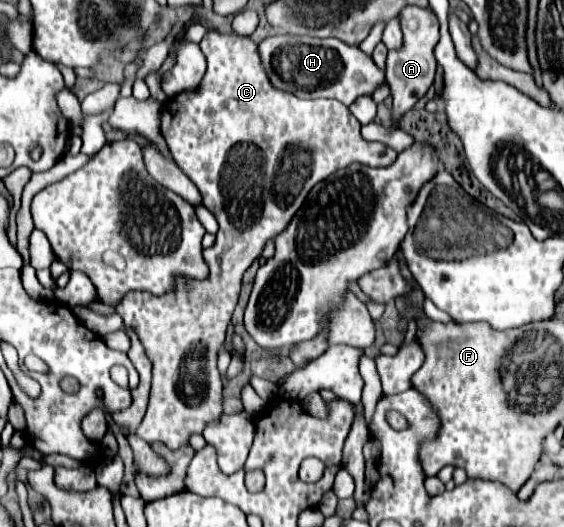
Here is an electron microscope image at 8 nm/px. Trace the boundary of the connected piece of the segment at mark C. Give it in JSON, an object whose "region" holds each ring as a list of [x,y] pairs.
{"region":[[[217,31],[217,34],[206,35],[199,46],[208,59],[206,75],[192,91],[166,99],[162,105],[162,137],[166,139],[174,161],[200,189],[204,207],[214,213],[220,225],[216,245],[204,249],[210,277],[204,281],[182,279],[182,283],[178,283],[178,291],[162,297],[154,297],[146,291],[130,291],[116,307],[126,327],[138,333],[154,365],[150,405],[142,425],[138,427],[138,437],[146,443],[166,443],[172,451],[188,445],[190,435],[202,433],[206,425],[218,423],[222,417],[222,375],[216,369],[216,355],[224,345],[226,329],[238,303],[244,271],[262,255],[266,243],[274,241],[276,235],[288,227],[290,219],[302,207],[308,191],[316,183],[350,163],[386,167],[396,159],[396,151],[380,143],[368,143],[360,137],[360,123],[350,115],[346,105],[334,99],[306,101],[274,89],[266,71],[262,71],[258,45],[250,37]]]}

